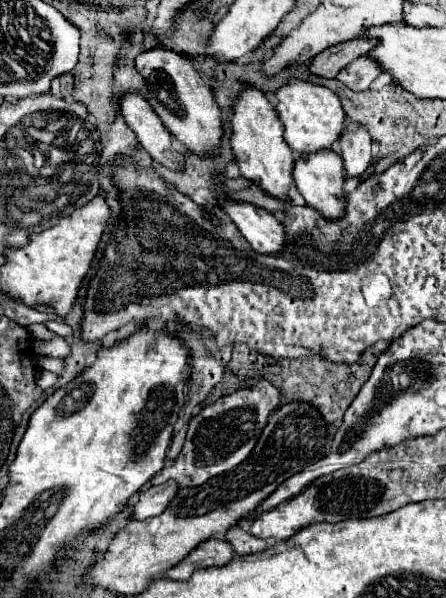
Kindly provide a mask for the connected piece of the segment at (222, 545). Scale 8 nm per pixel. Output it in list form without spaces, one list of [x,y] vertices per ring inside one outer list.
[[[210,538],[210,540],[202,542],[194,552],[190,552],[188,558],[184,558],[178,566],[170,568],[164,576],[172,578],[172,580],[188,580],[194,570],[224,566],[232,558],[234,558],[234,550],[232,550],[230,542]]]

